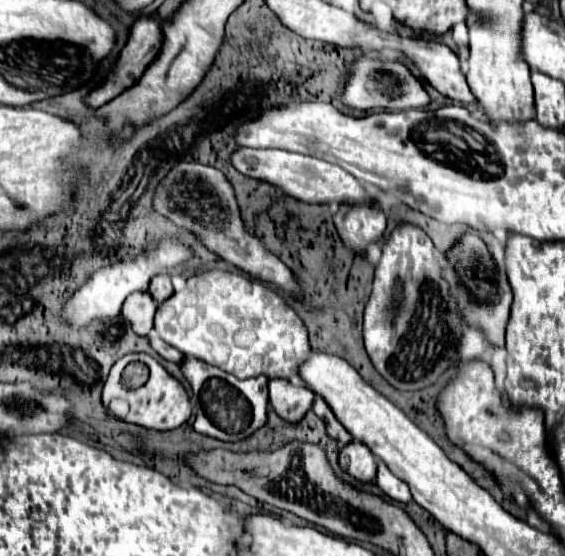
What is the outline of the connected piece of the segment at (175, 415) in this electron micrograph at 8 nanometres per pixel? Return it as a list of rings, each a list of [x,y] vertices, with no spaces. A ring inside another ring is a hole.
[[[130,353],[126,357],[122,357],[120,361],[114,363],[112,371],[110,371],[110,377],[104,385],[104,391],[102,391],[102,401],[104,401],[104,407],[110,405],[112,399],[122,399],[130,405],[124,421],[128,423],[136,423],[136,425],[142,425],[142,427],[148,427],[148,429],[156,429],[156,431],[170,431],[170,429],[176,429],[180,427],[184,421],[188,421],[188,417],[192,415],[192,405],[190,405],[190,399],[188,399],[188,393],[186,389],[182,387],[182,383],[178,379],[174,379],[156,359],[152,359],[150,355],[146,353]],[[130,361],[142,361],[150,367],[150,379],[146,385],[142,385],[140,389],[126,389],[122,385],[122,369],[130,363]]]

